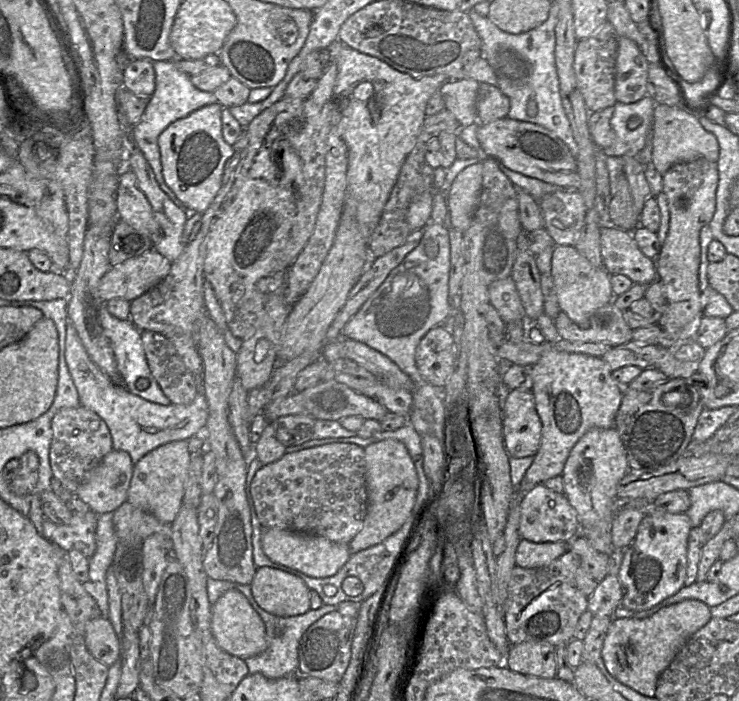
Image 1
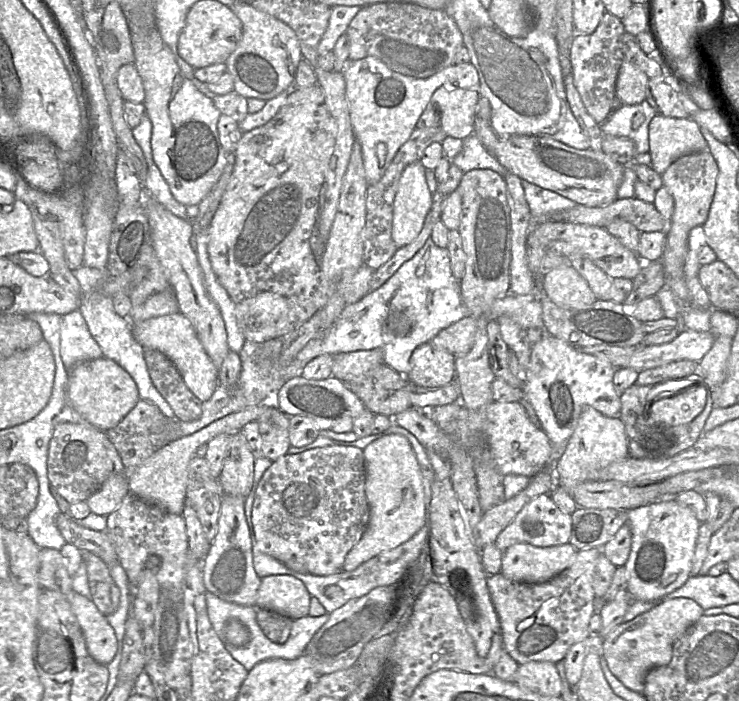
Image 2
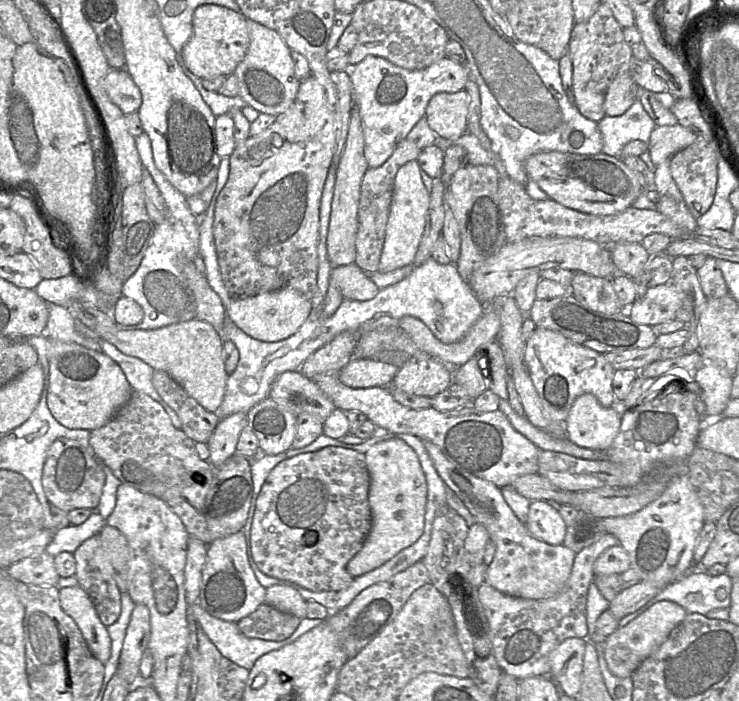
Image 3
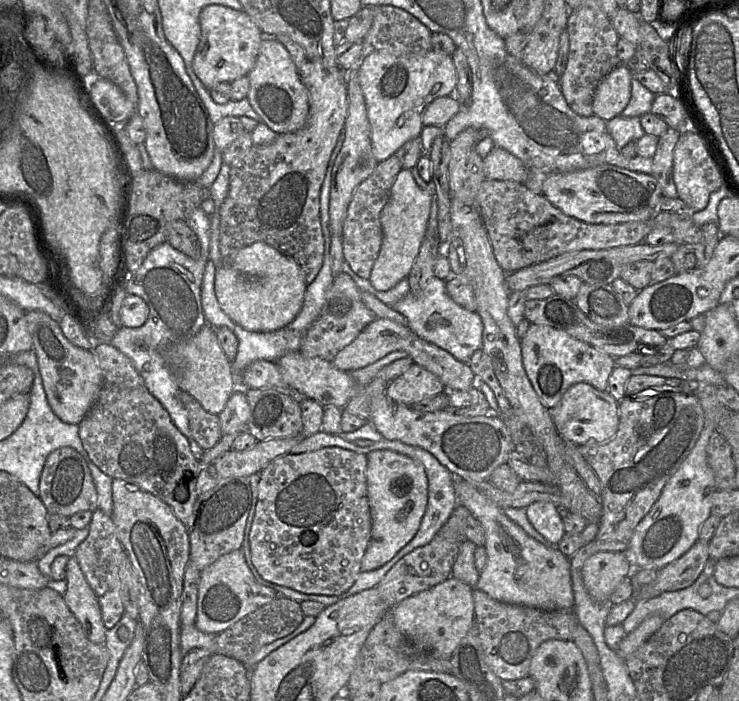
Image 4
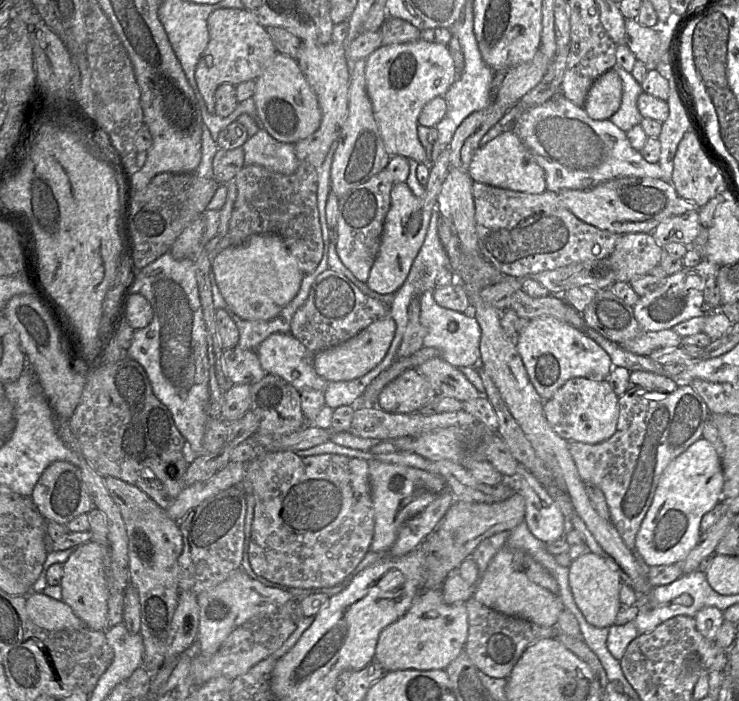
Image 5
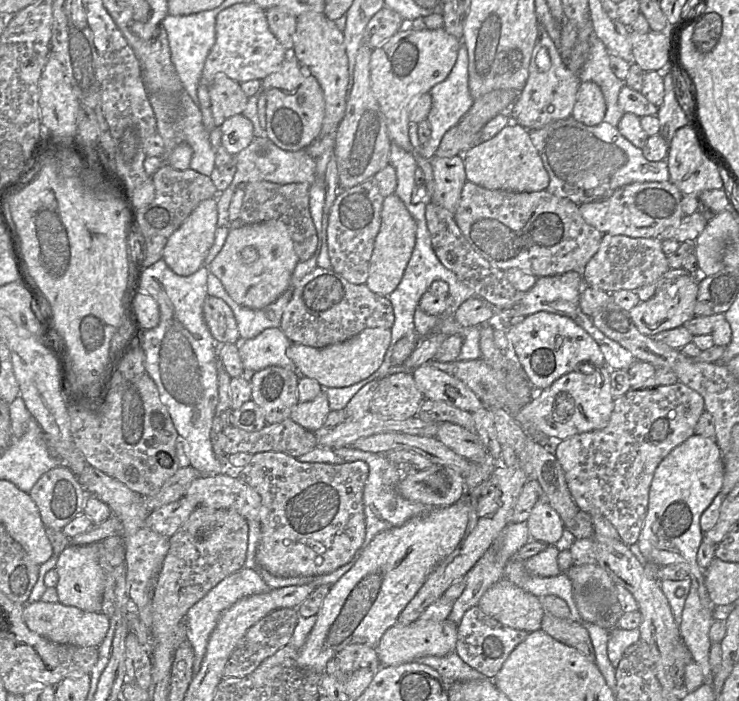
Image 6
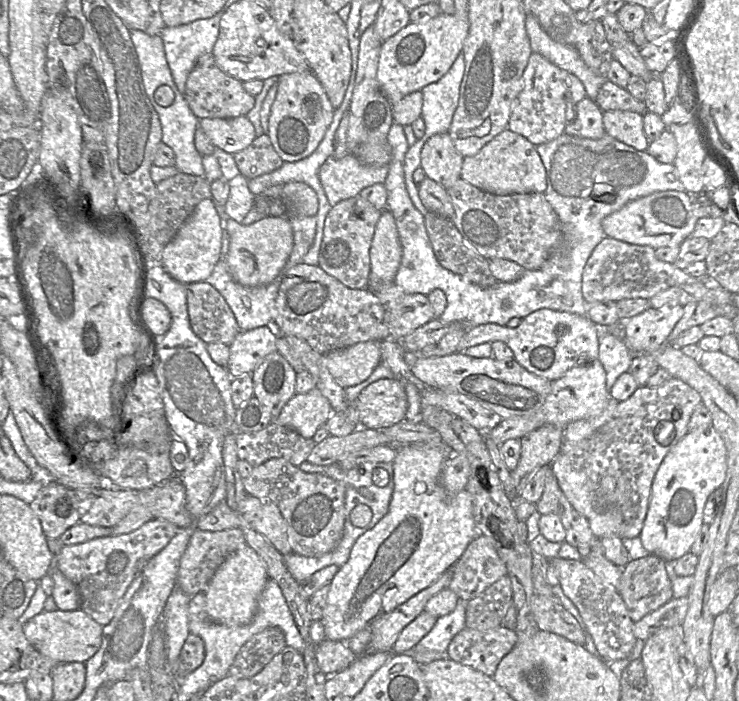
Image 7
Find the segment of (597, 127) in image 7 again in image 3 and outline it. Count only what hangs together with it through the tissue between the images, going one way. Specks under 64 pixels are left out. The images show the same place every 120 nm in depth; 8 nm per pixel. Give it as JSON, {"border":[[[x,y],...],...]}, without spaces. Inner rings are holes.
{"border":[[[630,72],[616,77],[605,95],[605,115],[620,116],[625,113],[639,97],[639,89],[641,88],[635,83]]]}

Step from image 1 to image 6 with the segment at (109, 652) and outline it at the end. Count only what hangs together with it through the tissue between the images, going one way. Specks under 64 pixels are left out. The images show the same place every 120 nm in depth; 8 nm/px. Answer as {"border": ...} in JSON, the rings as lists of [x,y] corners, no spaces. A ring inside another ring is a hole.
{"border":[[[102,542],[87,545],[68,545],[59,555],[55,569],[58,583],[55,586],[59,602],[86,612],[101,613],[106,574],[100,565]]]}

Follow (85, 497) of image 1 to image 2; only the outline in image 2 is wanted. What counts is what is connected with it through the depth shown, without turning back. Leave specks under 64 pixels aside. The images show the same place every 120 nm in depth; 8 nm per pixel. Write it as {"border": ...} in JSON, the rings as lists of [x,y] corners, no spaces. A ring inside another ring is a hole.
{"border":[[[113,472],[85,502],[91,512],[108,516],[129,492],[128,474]]]}

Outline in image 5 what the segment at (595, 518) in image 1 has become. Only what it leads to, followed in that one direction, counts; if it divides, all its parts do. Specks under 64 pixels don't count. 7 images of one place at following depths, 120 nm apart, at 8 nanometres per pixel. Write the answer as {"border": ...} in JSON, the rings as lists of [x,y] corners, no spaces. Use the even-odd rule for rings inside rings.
{"border":[[[576,377],[567,380],[550,399],[545,400],[543,410],[549,425],[561,438],[597,444],[608,440],[616,432],[618,398],[607,380],[594,381]]]}

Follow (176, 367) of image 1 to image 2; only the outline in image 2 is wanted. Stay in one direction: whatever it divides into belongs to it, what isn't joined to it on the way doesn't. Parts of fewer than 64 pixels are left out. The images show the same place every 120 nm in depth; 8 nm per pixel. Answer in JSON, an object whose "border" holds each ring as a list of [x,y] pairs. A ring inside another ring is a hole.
{"border":[[[144,348],[150,379],[180,421],[193,421],[202,414],[202,402],[185,384],[175,364],[163,353]]]}

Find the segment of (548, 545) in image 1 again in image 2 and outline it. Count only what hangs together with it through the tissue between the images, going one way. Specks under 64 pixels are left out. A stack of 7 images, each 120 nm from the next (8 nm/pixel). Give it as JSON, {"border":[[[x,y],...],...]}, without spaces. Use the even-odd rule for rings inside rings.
{"border":[[[516,543],[503,552],[500,572],[516,582],[544,583],[568,568],[576,552],[570,543],[549,547]]]}

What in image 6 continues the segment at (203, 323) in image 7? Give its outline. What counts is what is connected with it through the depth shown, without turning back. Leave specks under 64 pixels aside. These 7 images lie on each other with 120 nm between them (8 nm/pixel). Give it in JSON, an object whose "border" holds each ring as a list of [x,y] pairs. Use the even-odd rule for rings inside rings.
{"border":[[[208,295],[203,304],[203,318],[218,344],[235,344],[240,339],[234,314],[222,299]]]}

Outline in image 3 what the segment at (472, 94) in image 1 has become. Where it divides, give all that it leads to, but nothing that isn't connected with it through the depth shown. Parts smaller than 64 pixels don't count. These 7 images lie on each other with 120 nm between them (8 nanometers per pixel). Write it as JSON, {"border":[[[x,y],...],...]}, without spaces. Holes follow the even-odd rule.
{"border":[[[465,90],[440,92],[429,101],[425,118],[442,138],[455,142],[468,130],[469,95]]]}

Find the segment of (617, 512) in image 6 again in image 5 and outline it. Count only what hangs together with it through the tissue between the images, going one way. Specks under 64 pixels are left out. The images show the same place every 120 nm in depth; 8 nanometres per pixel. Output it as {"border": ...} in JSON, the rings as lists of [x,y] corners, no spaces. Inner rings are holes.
{"border":[[[680,385],[673,392],[641,392],[641,393],[628,393],[625,392],[622,396],[618,398],[618,407],[619,407],[619,417],[617,422],[616,432],[610,437],[608,440],[603,441],[597,444],[586,444],[582,442],[576,441],[568,441],[568,448],[570,454],[575,462],[578,474],[581,480],[585,484],[592,484],[600,488],[605,496],[606,504],[608,506],[610,521],[616,528],[618,534],[620,535],[622,541],[626,545],[627,548],[634,549],[635,548],[635,539],[636,535],[640,529],[642,521],[646,516],[649,507],[652,504],[655,491],[657,485],[659,483],[660,477],[665,470],[665,468],[673,461],[676,457],[682,454],[687,448],[696,442],[698,439],[702,438],[702,432],[706,421],[710,417],[710,412],[707,408],[706,403],[701,398],[701,396],[689,385]]]}

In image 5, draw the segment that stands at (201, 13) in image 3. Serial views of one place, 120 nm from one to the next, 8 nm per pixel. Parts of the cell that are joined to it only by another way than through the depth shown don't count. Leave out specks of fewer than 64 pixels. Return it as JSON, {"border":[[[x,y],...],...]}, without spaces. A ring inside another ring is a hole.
{"border":[[[220,8],[208,17],[209,42],[195,70],[195,79],[210,113],[214,113],[214,94],[223,83],[234,86],[256,80],[277,50],[266,28],[247,9]]]}

